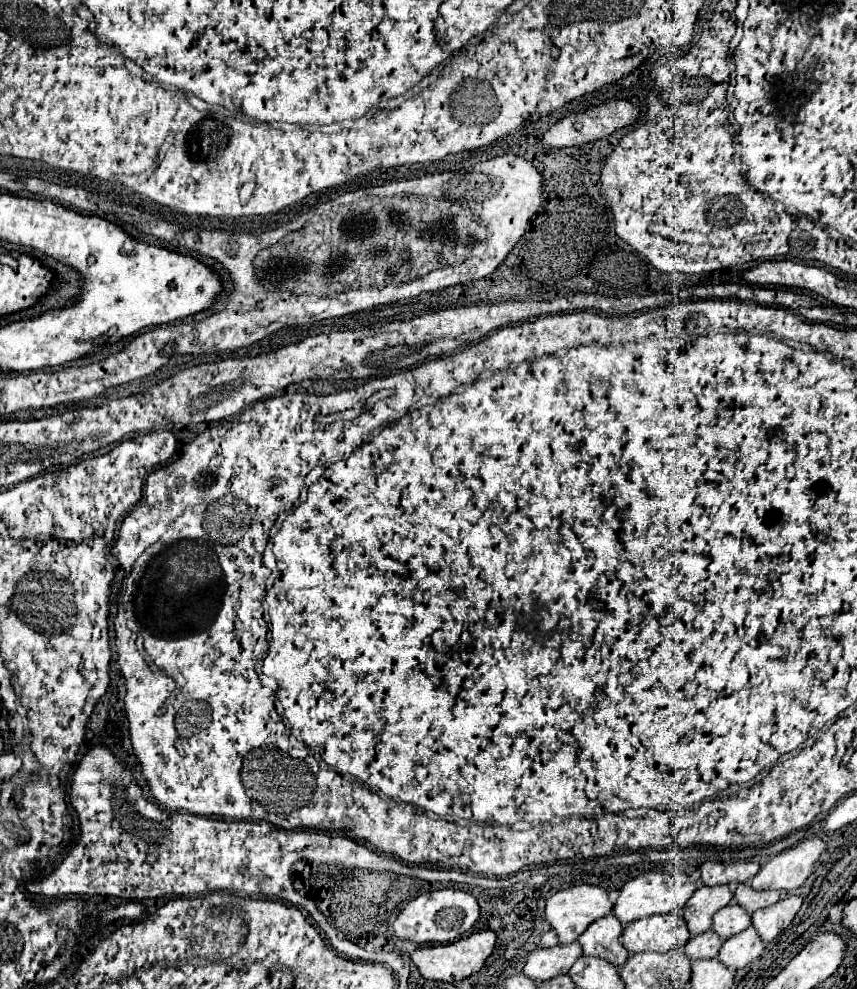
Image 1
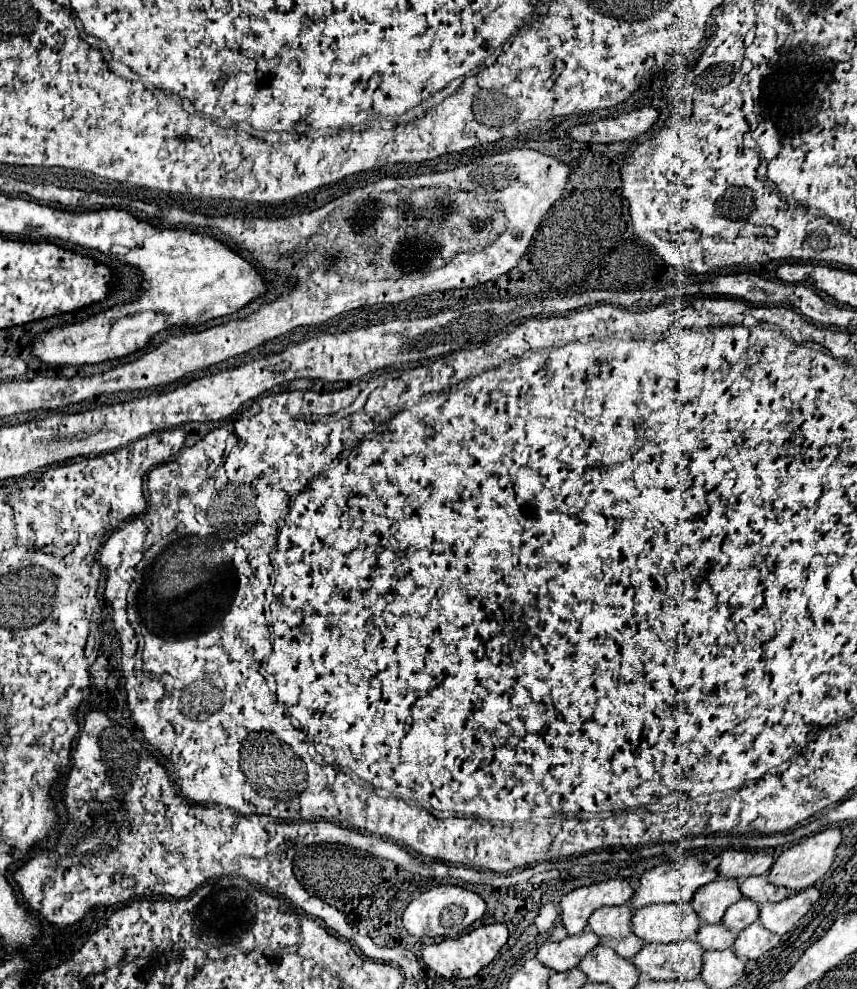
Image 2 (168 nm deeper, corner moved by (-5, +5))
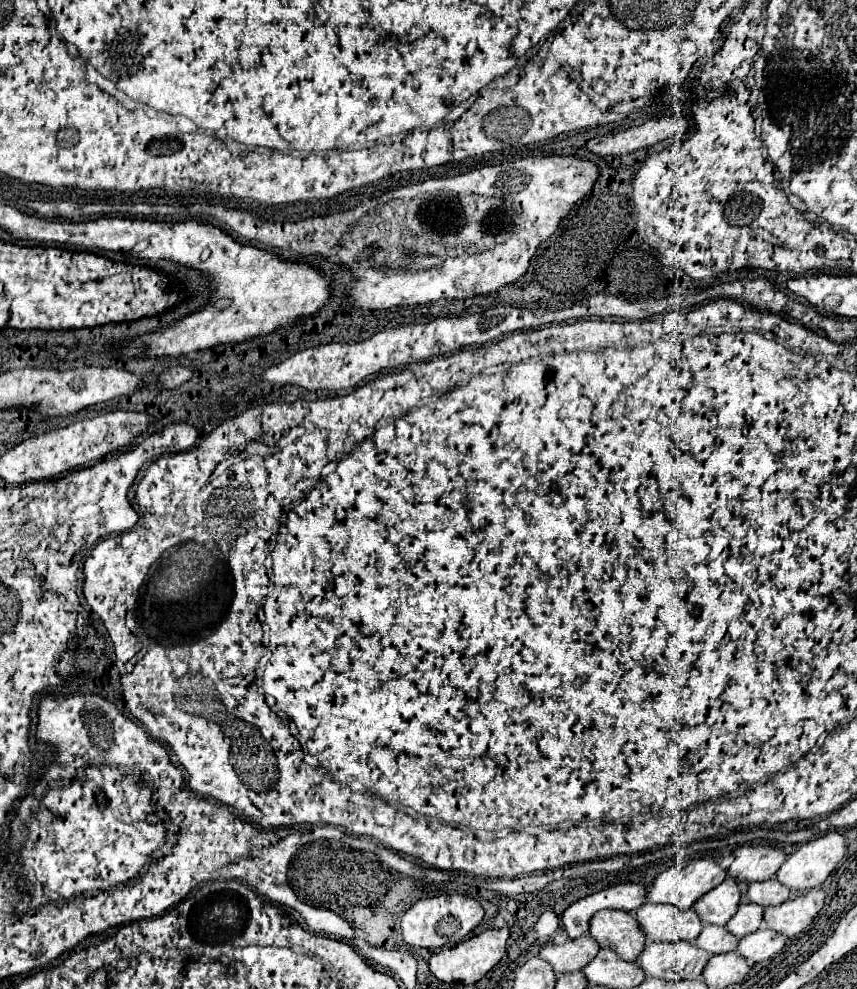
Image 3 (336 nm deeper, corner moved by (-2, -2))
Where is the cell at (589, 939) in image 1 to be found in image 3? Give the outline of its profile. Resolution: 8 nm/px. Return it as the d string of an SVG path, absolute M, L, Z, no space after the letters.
M623 910L597 912L591 918L589 934L601 948L611 948L629 962L635 962L645 948L645 936L637 920Z

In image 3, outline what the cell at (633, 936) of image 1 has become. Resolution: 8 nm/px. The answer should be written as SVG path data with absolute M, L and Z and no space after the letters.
M647 902L637 910L637 922L649 942L695 942L701 932L701 920L693 908L681 912L675 906Z

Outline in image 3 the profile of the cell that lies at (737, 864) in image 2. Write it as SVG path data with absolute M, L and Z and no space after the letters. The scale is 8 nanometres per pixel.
M741 846L733 854L735 860L727 874L743 882L761 882L773 878L785 860L785 854L771 846Z

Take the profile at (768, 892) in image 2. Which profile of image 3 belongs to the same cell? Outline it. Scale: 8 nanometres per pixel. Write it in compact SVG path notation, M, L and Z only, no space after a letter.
M775 878L765 880L765 882L753 882L753 884L749 884L749 890L747 890L749 902L759 904L763 908L783 904L789 896L791 896L791 890L783 884L779 884Z

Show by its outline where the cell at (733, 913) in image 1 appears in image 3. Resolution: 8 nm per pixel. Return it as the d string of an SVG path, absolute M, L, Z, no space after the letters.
M741 904L739 910L731 916L731 920L727 922L727 930L737 936L737 938L743 938L755 930L761 928L761 922L763 922L763 908L757 906L757 904Z

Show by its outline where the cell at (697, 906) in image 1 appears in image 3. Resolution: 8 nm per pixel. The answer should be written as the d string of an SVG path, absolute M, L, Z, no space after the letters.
M727 878L719 888L713 888L707 892L707 896L701 896L695 904L693 910L699 914L703 924L717 924L725 926L727 920L737 912L739 906L739 888L733 878Z

